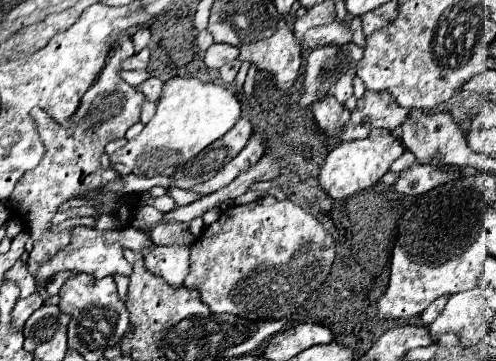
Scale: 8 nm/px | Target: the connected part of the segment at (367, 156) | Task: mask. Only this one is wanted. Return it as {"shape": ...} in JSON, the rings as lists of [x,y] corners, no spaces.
{"shape":[[[374,129],[366,139],[356,139],[356,141],[342,141],[338,143],[336,149],[332,149],[320,169],[320,185],[324,191],[334,197],[334,199],[344,199],[350,197],[362,189],[368,189],[370,185],[378,183],[384,173],[390,169],[390,165],[404,153],[404,145],[400,139],[382,129]]]}

